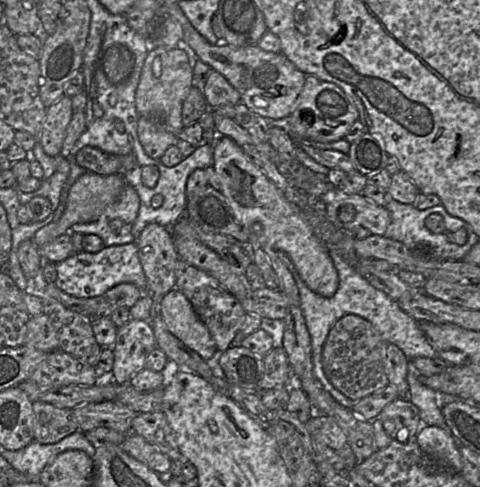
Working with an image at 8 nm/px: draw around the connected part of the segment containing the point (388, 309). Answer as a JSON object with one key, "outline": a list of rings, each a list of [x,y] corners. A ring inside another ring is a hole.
{"outline":[[[331,238],[329,242],[326,242],[326,246],[339,277],[339,287],[336,293],[330,298],[322,297],[307,287],[290,257],[285,252],[276,250],[276,255],[291,272],[299,291],[301,308],[311,338],[312,361],[315,377],[321,382],[323,388],[339,404],[351,409],[355,407],[357,401],[348,398],[331,384],[325,375],[322,364],[323,349],[329,332],[342,317],[353,314],[369,321],[386,342],[398,346],[409,360],[416,357],[432,358],[437,356],[437,353],[427,341],[424,333],[419,327],[419,323],[400,308],[397,300],[392,299],[381,290],[376,289],[369,284],[363,276],[361,276],[338,254],[334,244],[335,243],[331,241]]]}

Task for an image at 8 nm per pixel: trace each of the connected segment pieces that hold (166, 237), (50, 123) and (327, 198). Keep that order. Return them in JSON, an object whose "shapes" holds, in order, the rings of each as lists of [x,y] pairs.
{"shapes":[[[[149,224],[135,241],[148,285],[148,292],[159,300],[176,285],[176,265],[180,257],[172,231],[159,224]]],[[[63,95],[47,108],[42,130],[38,137],[38,142],[47,155],[53,157],[60,155],[67,127],[73,114],[72,100],[67,95]]],[[[335,188],[323,196],[325,214],[339,230],[351,232],[357,227],[370,231],[371,235],[384,236],[391,223],[386,207],[379,206],[363,194],[347,194]]]]}

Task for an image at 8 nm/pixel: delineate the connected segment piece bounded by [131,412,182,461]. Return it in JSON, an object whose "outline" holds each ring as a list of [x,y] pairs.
{"outline":[[[163,412],[137,413],[132,420],[131,432],[143,437],[171,461],[182,458],[174,432]]]}

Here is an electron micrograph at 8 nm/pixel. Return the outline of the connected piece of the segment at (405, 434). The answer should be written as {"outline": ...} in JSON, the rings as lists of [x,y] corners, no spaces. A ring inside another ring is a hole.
{"outline":[[[398,398],[387,405],[377,419],[394,420],[395,432],[390,437],[401,444],[417,441],[417,433],[422,420],[419,409],[409,399]]]}

